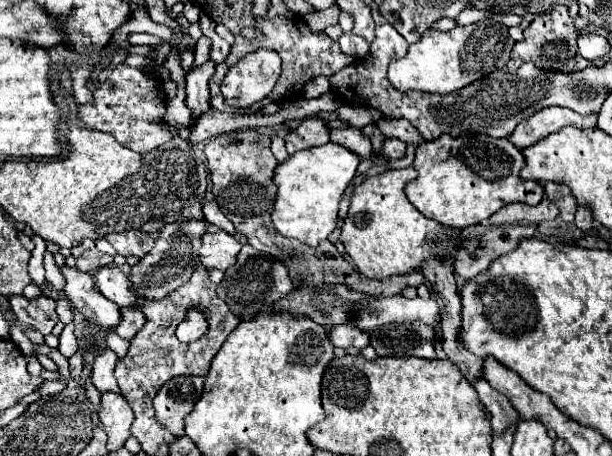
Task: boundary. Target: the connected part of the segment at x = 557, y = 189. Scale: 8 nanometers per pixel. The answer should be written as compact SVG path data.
M543 183L545 195L559 207L561 211L561 219L565 223L573 223L573 215L577 209L577 199L573 199L573 193L569 187L565 185L557 185L557 183Z

